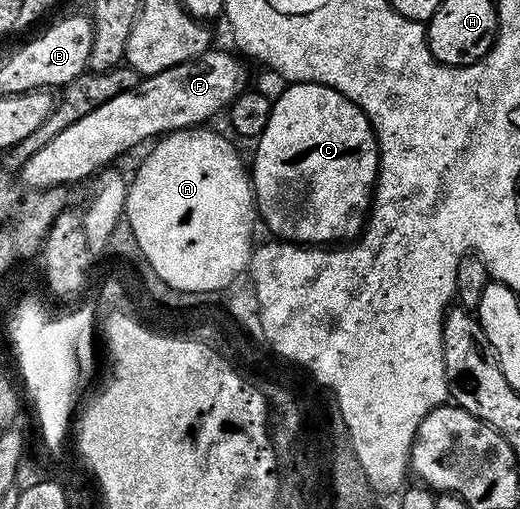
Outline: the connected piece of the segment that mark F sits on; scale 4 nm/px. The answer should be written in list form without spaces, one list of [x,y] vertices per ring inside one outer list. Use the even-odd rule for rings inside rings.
[[[211,47],[195,60],[184,61],[166,71],[150,74],[132,88],[101,104],[59,135],[51,139],[24,162],[19,170],[26,188],[49,189],[52,185],[92,178],[102,168],[116,162],[131,146],[148,142],[177,129],[196,128],[228,108],[230,102],[246,90],[247,71],[231,53]]]

